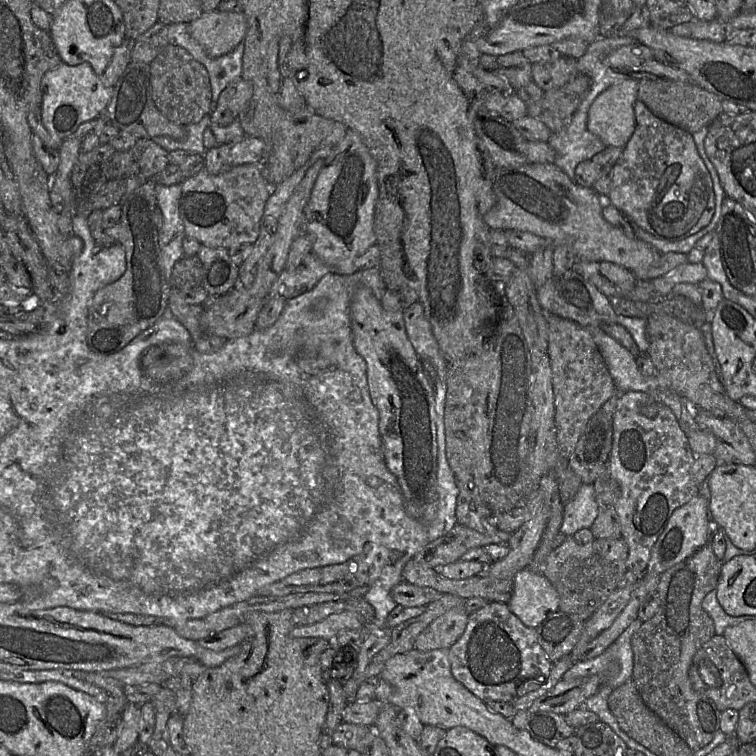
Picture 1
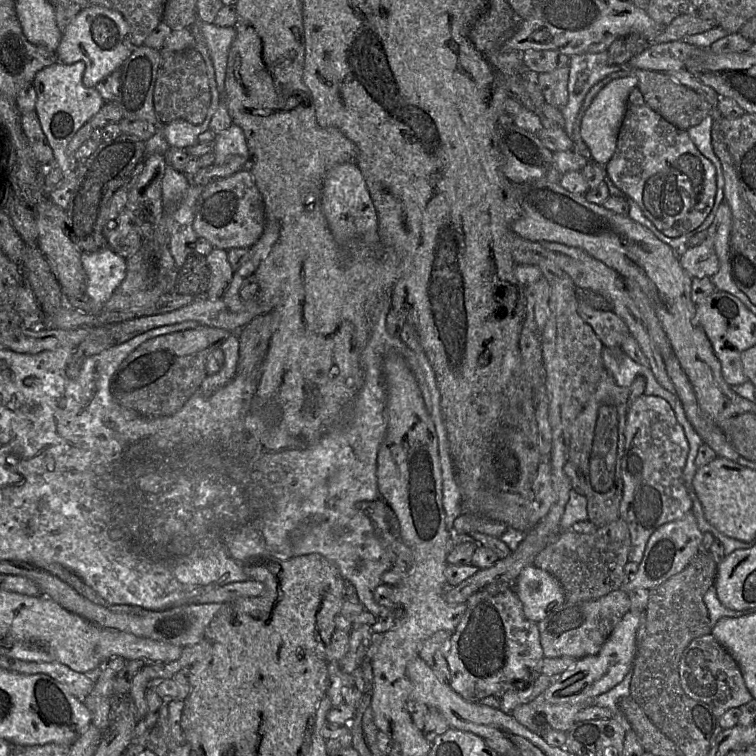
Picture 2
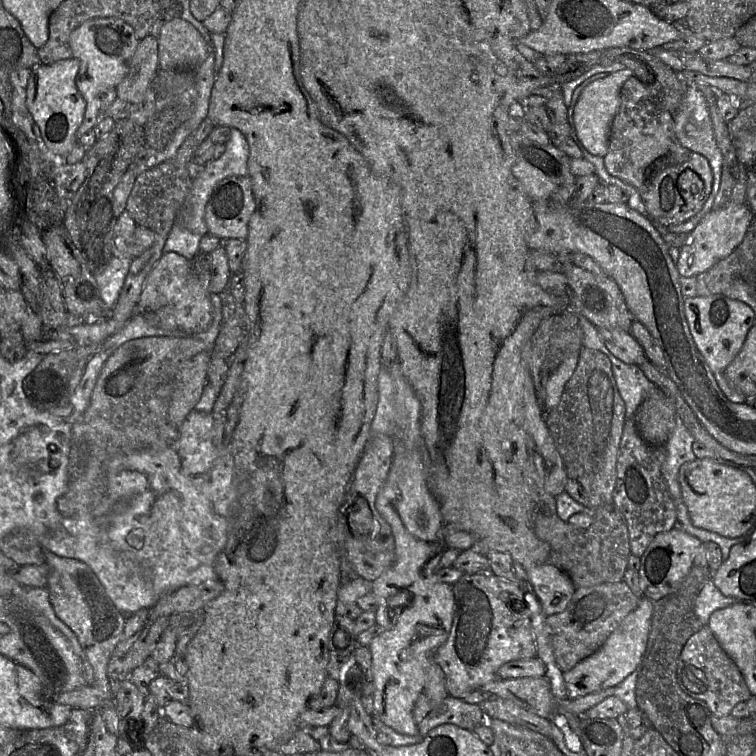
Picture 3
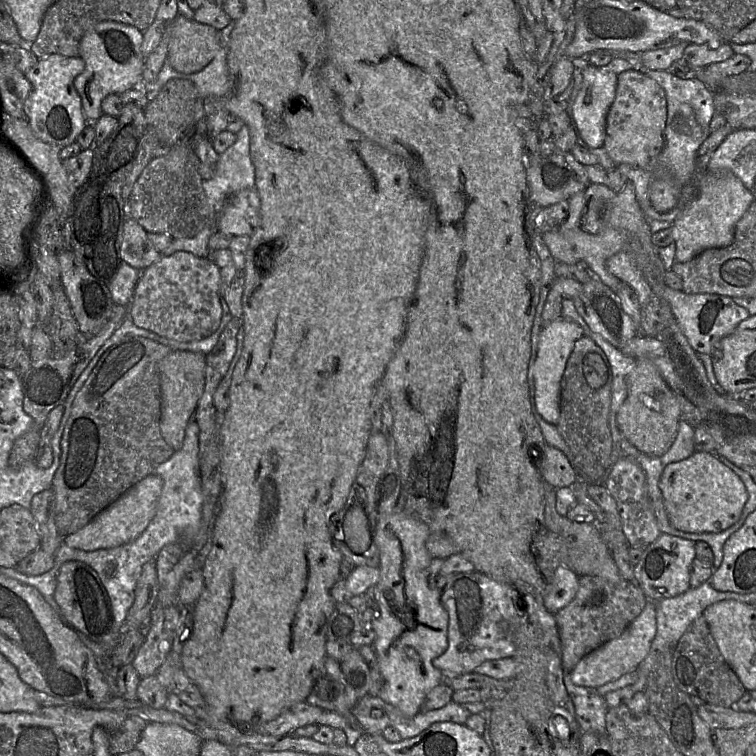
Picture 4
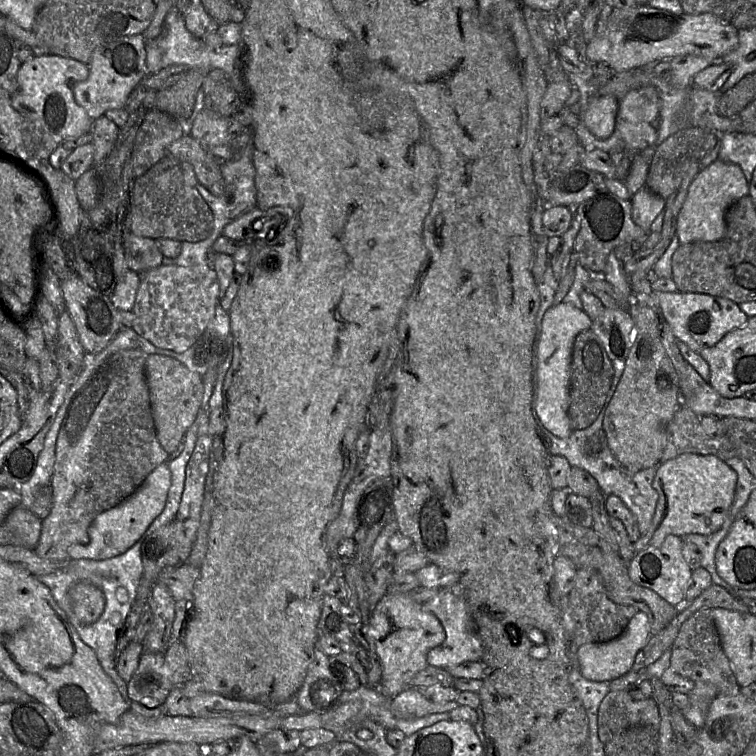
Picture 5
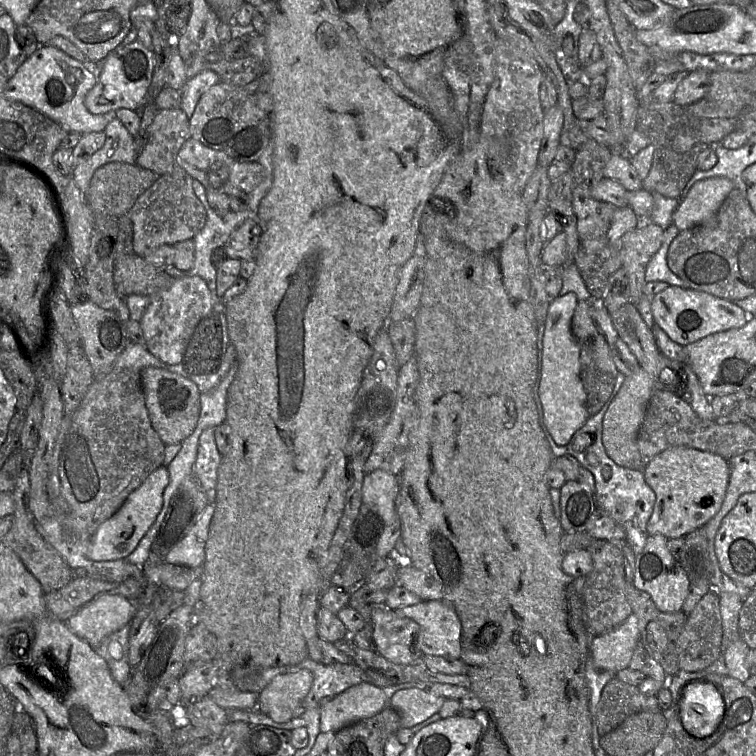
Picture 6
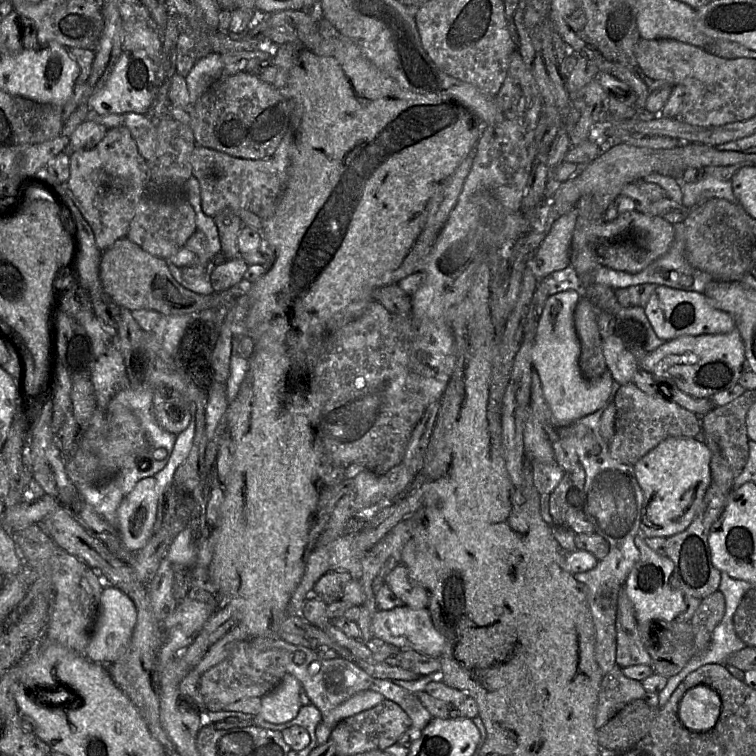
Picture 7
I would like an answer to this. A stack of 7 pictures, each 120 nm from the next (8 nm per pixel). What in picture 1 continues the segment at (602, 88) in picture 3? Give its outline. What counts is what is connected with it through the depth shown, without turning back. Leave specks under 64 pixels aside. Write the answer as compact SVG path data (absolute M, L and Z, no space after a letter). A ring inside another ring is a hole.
M638 80L618 81L604 90L589 109L587 128L608 146L624 148L636 127L634 104Z

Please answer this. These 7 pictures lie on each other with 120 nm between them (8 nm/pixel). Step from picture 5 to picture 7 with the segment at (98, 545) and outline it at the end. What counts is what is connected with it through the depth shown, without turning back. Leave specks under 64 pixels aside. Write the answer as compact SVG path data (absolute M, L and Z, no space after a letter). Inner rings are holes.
M155 477L139 481L121 502L116 513L116 530L128 551L142 550L153 536L157 505Z

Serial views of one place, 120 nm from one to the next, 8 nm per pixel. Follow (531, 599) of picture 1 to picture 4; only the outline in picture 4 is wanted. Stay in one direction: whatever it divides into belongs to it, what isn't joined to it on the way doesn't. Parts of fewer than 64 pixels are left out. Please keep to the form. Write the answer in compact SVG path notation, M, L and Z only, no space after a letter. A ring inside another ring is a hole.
M559 564L554 571L551 583L542 593L546 609L555 614L567 606L577 593L578 580L577 574Z

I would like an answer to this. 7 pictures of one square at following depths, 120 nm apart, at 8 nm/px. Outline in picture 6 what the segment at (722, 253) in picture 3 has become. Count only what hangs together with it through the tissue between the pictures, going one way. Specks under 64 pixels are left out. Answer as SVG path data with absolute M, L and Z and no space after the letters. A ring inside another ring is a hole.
M724 177L697 181L685 197L680 199L672 224L679 231L698 224L713 224L719 207L733 189L733 182Z

